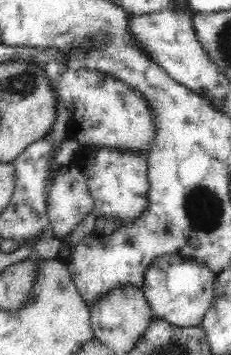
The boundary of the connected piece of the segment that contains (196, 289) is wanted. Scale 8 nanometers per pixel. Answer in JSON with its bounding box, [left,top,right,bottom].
[141,255,215,327]

